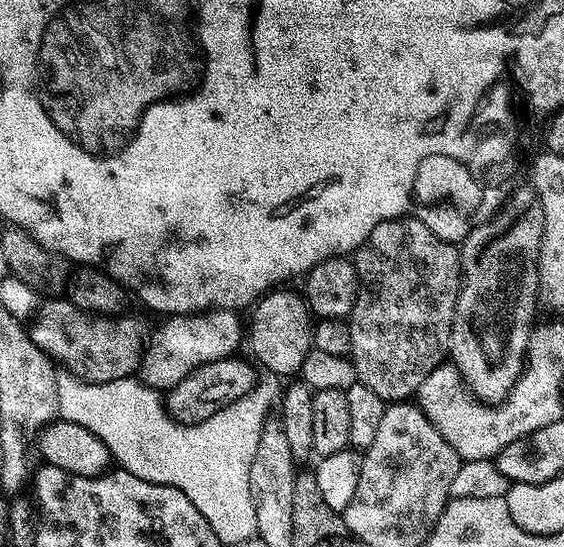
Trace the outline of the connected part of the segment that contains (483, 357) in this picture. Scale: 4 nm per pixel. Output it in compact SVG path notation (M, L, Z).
M524 184L517 190L509 193L505 203L492 215L489 222L481 222L473 225L472 230L463 238L462 249L460 250L460 268L462 271L463 285L460 287L460 294L456 297L456 315L452 321L452 340L450 343L450 362L460 374L469 394L477 402L495 404L504 401L514 388L514 384L520 379L524 370L524 363L528 356L528 341L534 329L536 318L536 302L538 306L538 295L540 293L540 273L538 272L538 260L540 259L540 245L542 244L542 232L544 231L544 217L542 216L542 204L538 200L536 191L531 185Z

